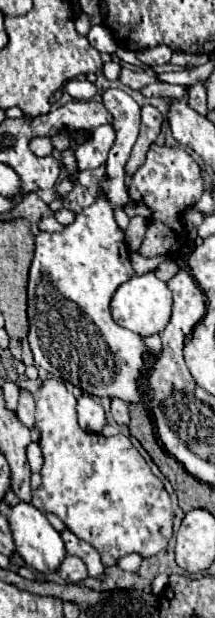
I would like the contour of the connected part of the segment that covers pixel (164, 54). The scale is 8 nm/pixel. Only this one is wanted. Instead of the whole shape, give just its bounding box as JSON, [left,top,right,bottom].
[137,45,171,67]

